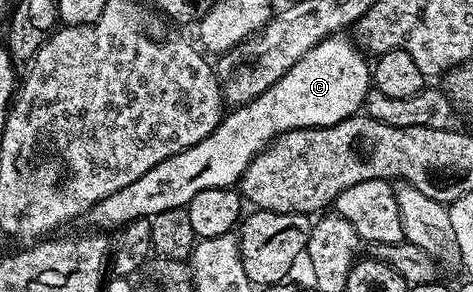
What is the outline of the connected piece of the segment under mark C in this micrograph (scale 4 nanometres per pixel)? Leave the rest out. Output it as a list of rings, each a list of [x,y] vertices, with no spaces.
[[[349,36],[325,37],[304,59],[296,59],[292,67],[268,91],[247,105],[231,108],[208,136],[192,147],[156,163],[152,171],[144,171],[136,183],[120,187],[106,199],[91,206],[88,219],[98,231],[117,231],[136,219],[152,218],[160,211],[185,209],[200,191],[211,187],[229,189],[242,180],[244,171],[256,155],[288,131],[315,129],[340,123],[355,116],[365,106],[372,88],[372,65],[367,54]]]

